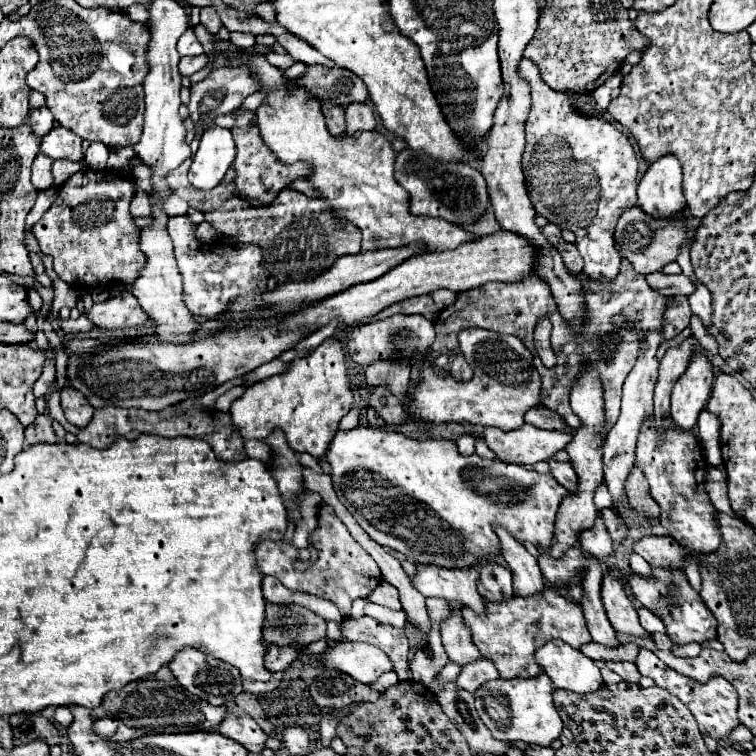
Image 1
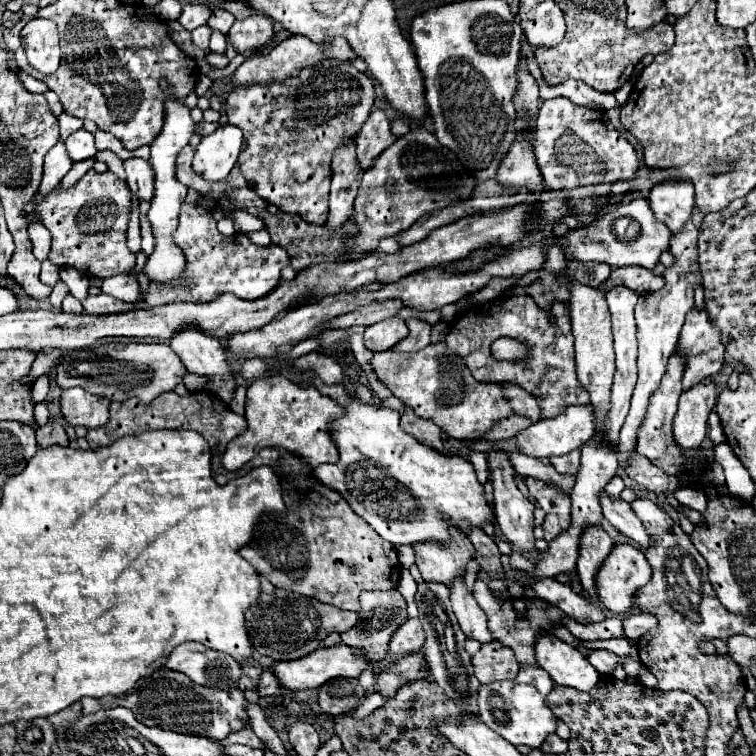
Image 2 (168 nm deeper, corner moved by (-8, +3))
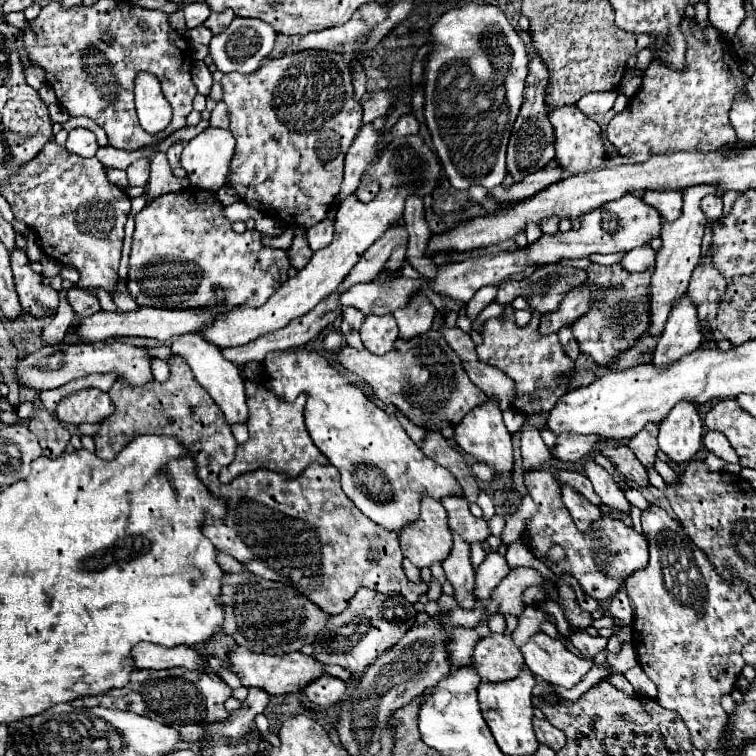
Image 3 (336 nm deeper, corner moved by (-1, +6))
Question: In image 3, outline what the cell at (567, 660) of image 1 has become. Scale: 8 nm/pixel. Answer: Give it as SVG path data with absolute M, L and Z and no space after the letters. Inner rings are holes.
M545 632L533 634L523 646L521 654L527 668L555 686L573 688L591 670L591 660L575 656L561 640L549 638Z

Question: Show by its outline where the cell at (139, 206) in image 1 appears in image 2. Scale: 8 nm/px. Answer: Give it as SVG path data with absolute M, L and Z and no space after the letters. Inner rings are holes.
M126 159L124 169L128 175L128 187L140 197L140 201L150 201L154 197L154 171L144 159Z

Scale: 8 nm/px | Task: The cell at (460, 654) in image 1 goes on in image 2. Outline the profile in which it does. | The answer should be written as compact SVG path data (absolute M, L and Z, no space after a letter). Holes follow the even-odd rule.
M458 575L456 581L450 587L450 603L452 603L452 609L458 617L458 623L460 623L462 631L466 633L466 637L478 639L482 643L492 641L488 625L486 625L486 613L476 603L474 595L466 589L464 575Z

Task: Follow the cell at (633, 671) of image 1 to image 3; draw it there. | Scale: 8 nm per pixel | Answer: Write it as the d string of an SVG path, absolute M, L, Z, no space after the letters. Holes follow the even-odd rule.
M575 632L569 642L579 650L583 658L593 658L599 652L607 650L607 638L603 636L589 636L587 632Z

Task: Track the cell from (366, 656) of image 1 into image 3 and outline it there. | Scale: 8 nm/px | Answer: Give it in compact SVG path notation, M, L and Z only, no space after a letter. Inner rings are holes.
M235 646L229 654L229 662L231 662L231 670L241 678L243 686L247 686L247 688L257 686L257 688L263 688L269 694L303 690L309 682L313 682L315 678L325 674L325 664L321 664L317 658L307 656L303 652L283 654L283 656L267 656L267 654L255 654L247 648Z

